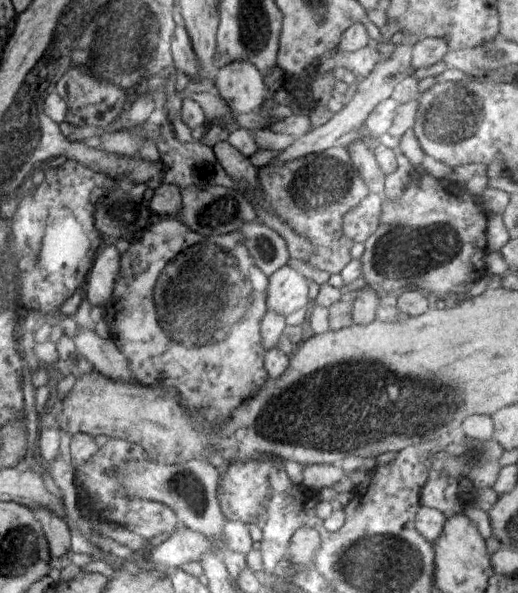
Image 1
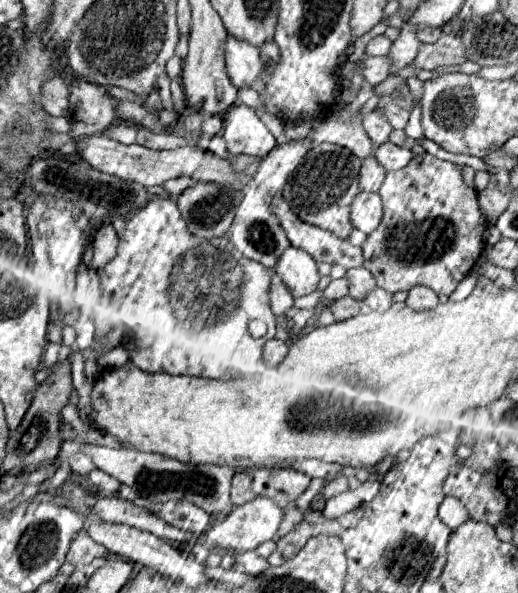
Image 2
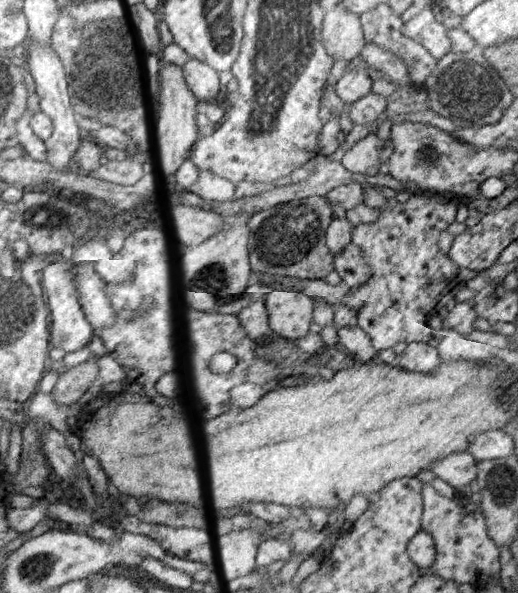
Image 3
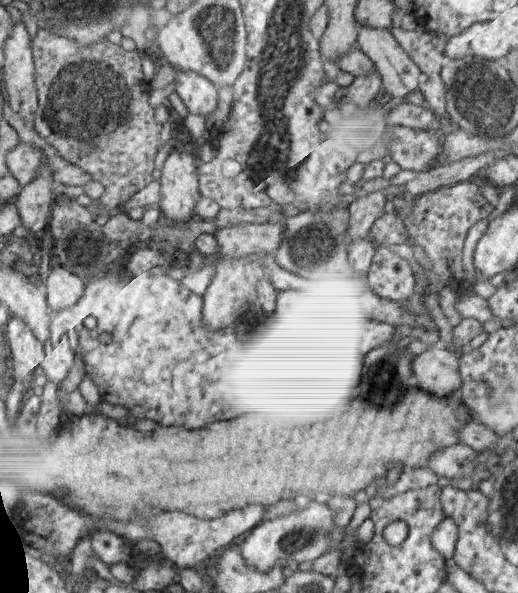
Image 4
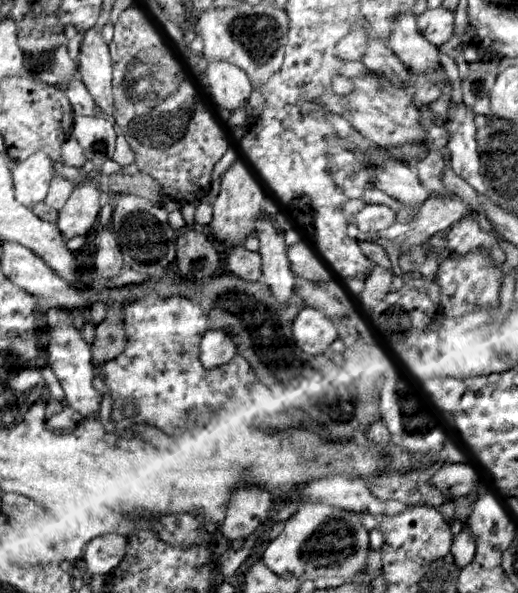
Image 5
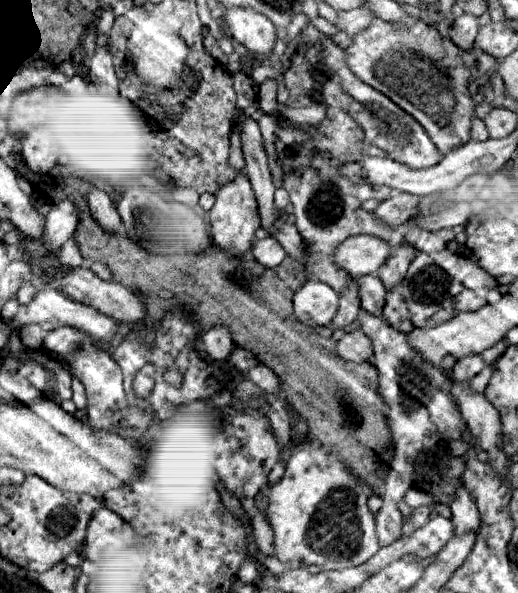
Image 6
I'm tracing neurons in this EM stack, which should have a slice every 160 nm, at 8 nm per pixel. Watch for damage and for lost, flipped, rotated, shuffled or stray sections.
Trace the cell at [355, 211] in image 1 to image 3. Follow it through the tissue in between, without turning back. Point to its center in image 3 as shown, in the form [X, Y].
[351, 265]

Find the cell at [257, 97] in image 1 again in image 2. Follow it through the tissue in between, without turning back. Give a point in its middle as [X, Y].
[243, 64]

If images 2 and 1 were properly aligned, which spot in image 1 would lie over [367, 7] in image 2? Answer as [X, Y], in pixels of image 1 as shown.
[361, 17]

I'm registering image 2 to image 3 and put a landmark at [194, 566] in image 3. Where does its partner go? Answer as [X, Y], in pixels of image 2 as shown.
[196, 534]

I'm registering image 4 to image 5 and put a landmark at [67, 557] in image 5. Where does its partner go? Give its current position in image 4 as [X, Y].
[62, 564]

